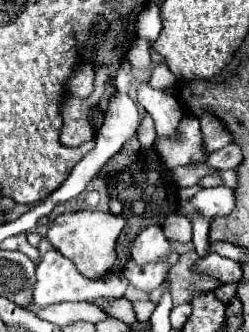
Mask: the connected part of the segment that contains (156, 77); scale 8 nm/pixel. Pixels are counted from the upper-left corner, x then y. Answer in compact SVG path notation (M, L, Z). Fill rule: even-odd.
M160 63L153 69L149 80L149 85L155 89L165 89L175 83L175 76L164 63ZM155 83L157 83L157 87L155 87Z

